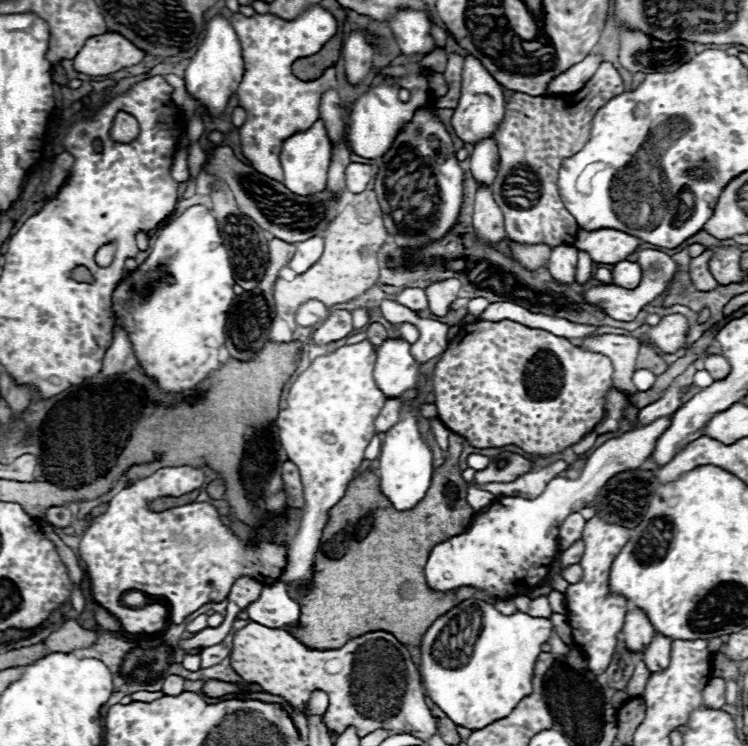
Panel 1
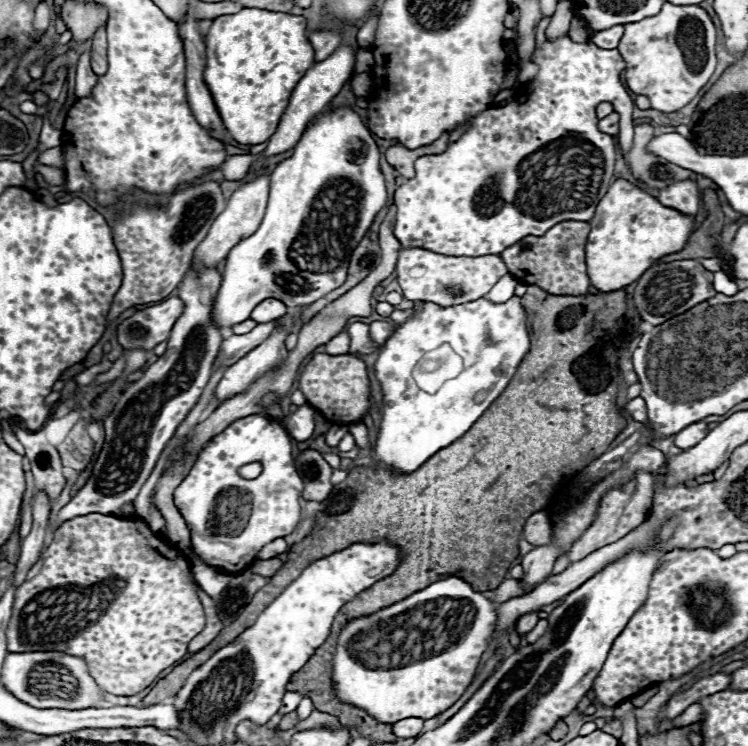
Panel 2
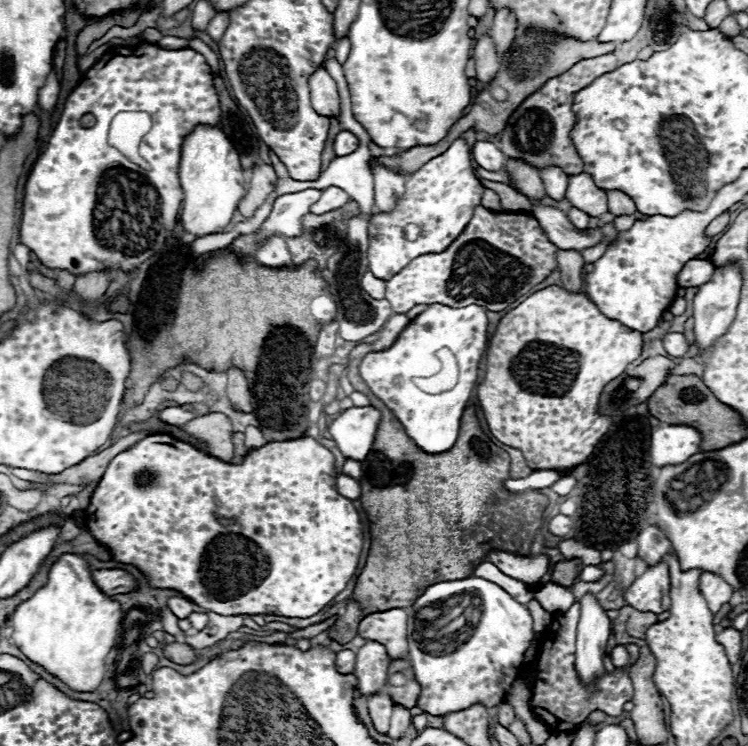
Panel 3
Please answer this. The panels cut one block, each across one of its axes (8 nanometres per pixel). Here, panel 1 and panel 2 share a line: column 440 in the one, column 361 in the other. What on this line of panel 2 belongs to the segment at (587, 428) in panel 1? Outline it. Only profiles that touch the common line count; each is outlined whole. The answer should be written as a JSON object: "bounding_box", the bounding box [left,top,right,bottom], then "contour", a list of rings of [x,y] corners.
{"bounding_box":[298,354,370,426],"contour":[[[314,354],[300,374],[298,390],[306,402],[316,408],[328,422],[350,426],[370,412],[370,380],[364,360],[358,354]]]}

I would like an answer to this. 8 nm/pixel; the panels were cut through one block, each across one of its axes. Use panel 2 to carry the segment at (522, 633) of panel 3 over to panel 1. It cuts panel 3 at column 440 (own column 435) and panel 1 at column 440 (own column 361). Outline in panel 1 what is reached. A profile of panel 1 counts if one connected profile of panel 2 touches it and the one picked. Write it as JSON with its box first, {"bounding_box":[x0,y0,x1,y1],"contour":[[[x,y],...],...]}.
{"bounding_box":[420,598,552,728],"contour":[[[468,598],[454,606],[450,612],[440,616],[424,634],[422,638],[422,664],[420,674],[426,686],[428,696],[446,716],[464,728],[484,728],[494,720],[508,716],[516,704],[532,692],[532,672],[538,654],[542,652],[540,646],[548,642],[552,634],[552,622],[548,618],[534,618],[522,612],[504,616],[492,604]]]}

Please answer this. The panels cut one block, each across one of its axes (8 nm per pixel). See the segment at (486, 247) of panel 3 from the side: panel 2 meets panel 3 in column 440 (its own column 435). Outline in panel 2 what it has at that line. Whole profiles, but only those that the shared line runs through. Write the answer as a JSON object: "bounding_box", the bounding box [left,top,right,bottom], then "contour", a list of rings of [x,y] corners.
{"bounding_box":[396,248,506,306],"contour":[[[402,248],[396,264],[396,278],[402,288],[402,294],[406,300],[412,302],[436,302],[438,306],[456,306],[460,302],[474,302],[476,298],[482,298],[488,294],[488,290],[502,278],[506,276],[506,266],[498,254],[488,254],[488,256],[444,256],[436,254],[432,250],[424,248]]]}

